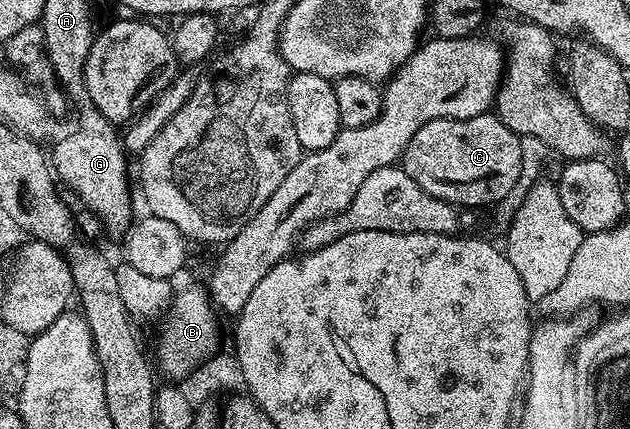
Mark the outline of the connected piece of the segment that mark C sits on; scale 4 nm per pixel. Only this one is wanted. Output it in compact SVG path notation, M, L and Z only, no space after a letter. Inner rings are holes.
M493 112L472 119L432 119L416 131L400 165L436 199L461 207L493 207L516 185L521 173L521 137Z

